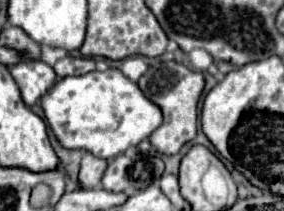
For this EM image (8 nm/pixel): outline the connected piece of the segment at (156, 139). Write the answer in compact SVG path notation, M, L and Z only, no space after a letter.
M151 62L149 70L139 78L139 88L163 110L163 124L149 136L153 148L161 154L177 154L183 144L191 142L197 134L197 104L199 96L205 88L205 80L201 72L189 70L185 64L179 62Z

